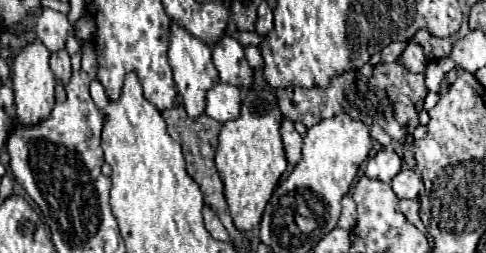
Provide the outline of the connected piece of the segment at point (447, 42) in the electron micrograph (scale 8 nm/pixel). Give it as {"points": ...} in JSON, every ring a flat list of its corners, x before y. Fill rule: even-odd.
{"points":[[464,20,464,22,462,22,462,28,460,28,454,36,450,36,450,38,430,36,430,40,424,44,424,54,426,54,426,58,432,62,432,60,440,60,440,58,450,56,450,54,446,54,446,50,450,52,450,50,454,48,454,44,460,42,468,32,470,32,470,30,468,30,468,20]]}

